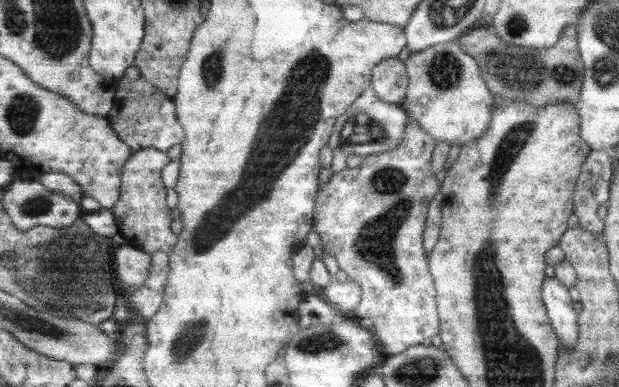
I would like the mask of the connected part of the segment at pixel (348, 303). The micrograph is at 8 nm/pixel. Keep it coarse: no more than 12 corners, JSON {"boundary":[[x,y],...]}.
{"boundary":[[346,278],[318,288],[318,296],[350,315],[362,289]]}

